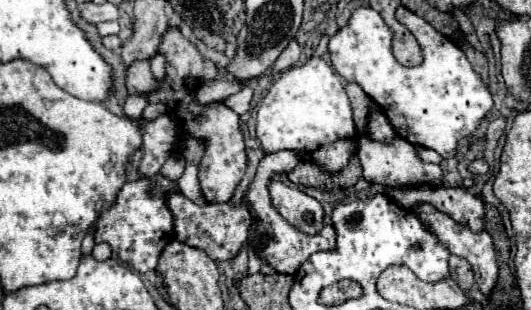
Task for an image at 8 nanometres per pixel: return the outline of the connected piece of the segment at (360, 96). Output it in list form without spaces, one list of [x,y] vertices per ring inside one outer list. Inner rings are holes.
[[[348,84],[346,86],[346,94],[352,102],[352,108],[354,108],[354,122],[356,122],[356,128],[358,128],[358,134],[364,136],[366,132],[366,116],[370,112],[370,98],[368,94],[358,86],[358,84]]]

